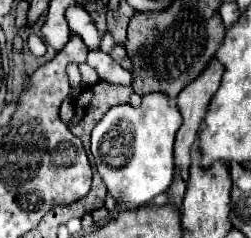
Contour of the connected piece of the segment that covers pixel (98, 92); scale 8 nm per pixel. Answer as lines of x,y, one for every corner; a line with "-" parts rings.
99,82
95,86
87,88
79,96
77,114
69,122
69,130
81,138
92,166
95,166
95,160
90,149
88,149
91,131
111,106
123,104
127,100
129,100
129,92
125,92
123,86
113,86
109,82

